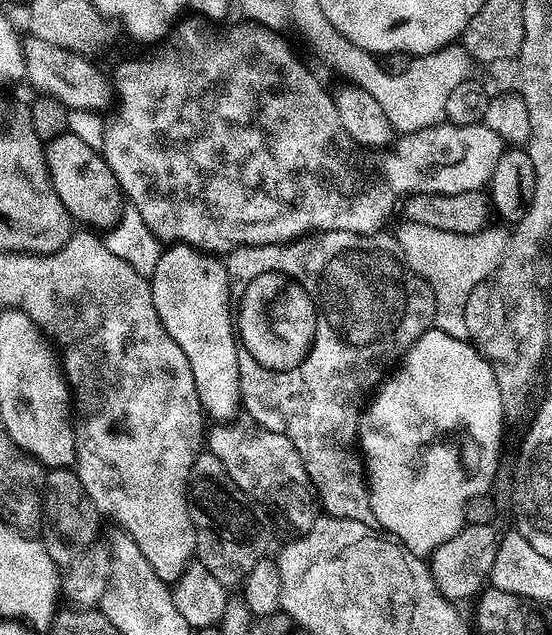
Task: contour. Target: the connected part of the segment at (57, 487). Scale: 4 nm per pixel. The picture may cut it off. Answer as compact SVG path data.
M52 468L45 473L42 495L42 528L45 532L42 541L57 567L63 568L78 560L78 556L97 541L100 521L101 515L90 496L86 496L86 488L82 488L82 480L75 469Z

